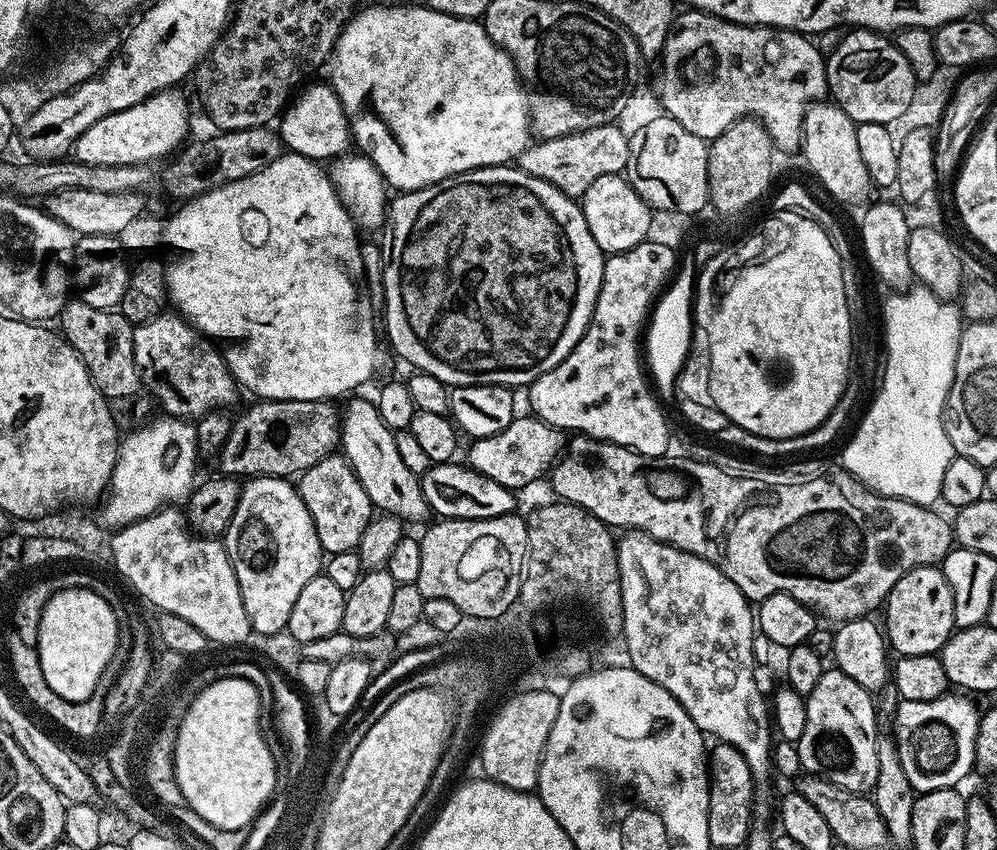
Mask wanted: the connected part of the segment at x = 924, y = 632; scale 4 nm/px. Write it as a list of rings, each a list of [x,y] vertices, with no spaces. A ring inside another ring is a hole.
[[[927,564],[902,574],[883,603],[883,612],[882,628],[891,651],[897,657],[939,653],[956,628],[954,594],[950,582],[946,582],[943,567]]]

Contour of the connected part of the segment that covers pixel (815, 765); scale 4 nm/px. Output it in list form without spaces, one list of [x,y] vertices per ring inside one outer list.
[[[832,666],[818,678],[818,686],[814,686],[806,701],[805,733],[796,742],[803,771],[834,782],[842,790],[871,793],[878,782],[880,765],[876,745],[878,704],[873,693]]]

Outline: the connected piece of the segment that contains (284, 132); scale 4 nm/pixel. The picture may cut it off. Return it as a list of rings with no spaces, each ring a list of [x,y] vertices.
[[[309,83],[285,107],[278,120],[278,133],[287,151],[296,152],[317,162],[328,162],[344,155],[353,147],[352,128],[348,124],[342,102],[331,83],[311,84]]]

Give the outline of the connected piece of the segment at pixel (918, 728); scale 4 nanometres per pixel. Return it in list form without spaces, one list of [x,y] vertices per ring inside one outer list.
[[[945,694],[938,697],[937,700],[914,702],[913,704],[905,703],[896,709],[894,739],[900,749],[902,766],[909,769],[911,775],[916,779],[917,793],[929,792],[938,785],[942,788],[956,788],[968,775],[973,775],[974,738],[978,734],[981,709],[976,708],[976,704],[972,700],[975,699],[968,694]]]

